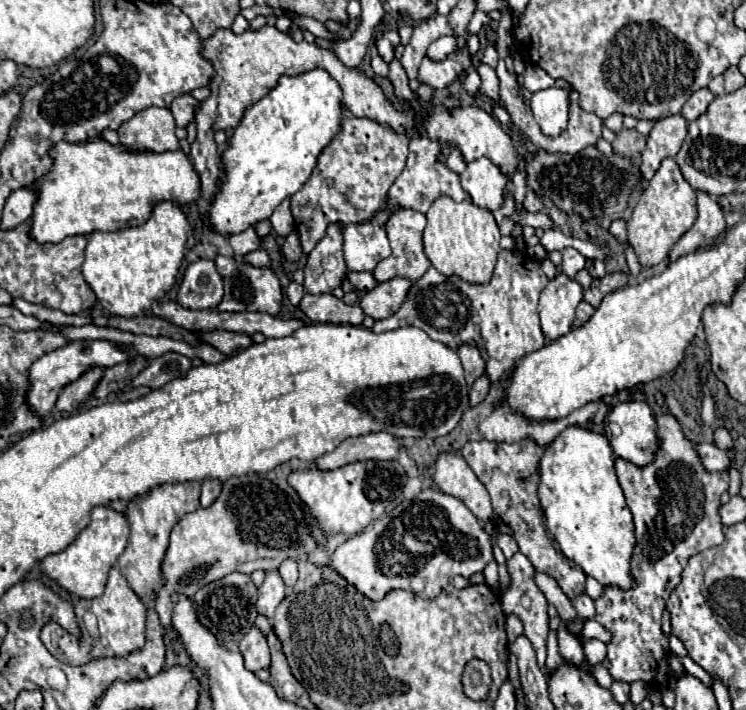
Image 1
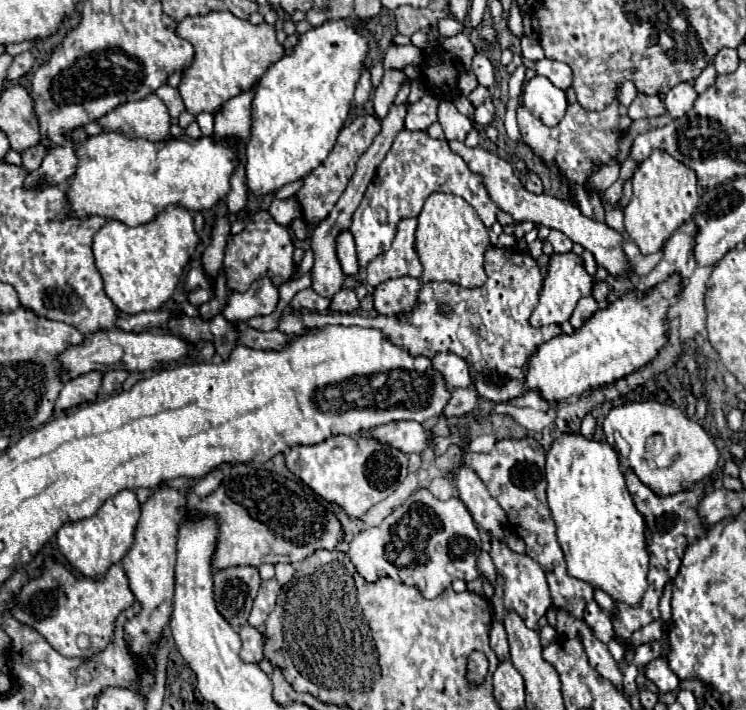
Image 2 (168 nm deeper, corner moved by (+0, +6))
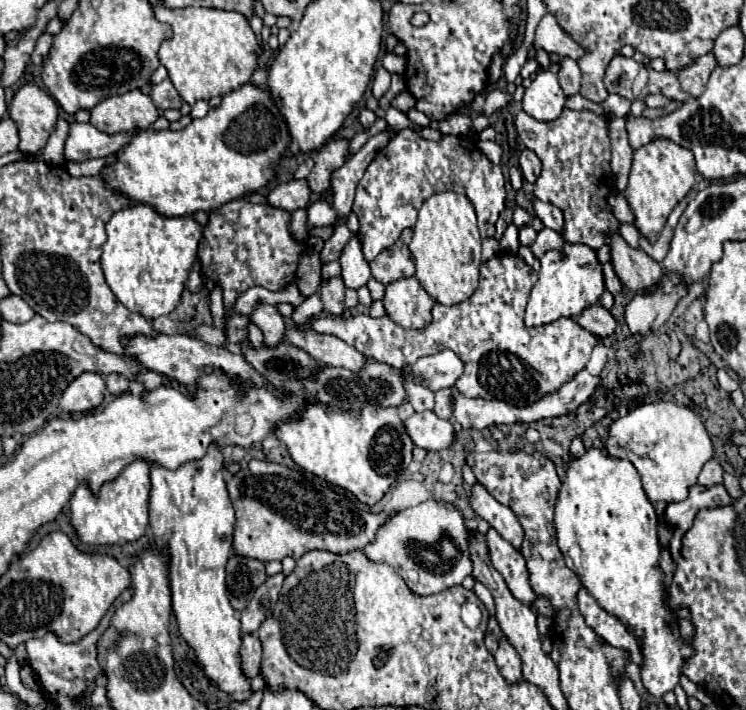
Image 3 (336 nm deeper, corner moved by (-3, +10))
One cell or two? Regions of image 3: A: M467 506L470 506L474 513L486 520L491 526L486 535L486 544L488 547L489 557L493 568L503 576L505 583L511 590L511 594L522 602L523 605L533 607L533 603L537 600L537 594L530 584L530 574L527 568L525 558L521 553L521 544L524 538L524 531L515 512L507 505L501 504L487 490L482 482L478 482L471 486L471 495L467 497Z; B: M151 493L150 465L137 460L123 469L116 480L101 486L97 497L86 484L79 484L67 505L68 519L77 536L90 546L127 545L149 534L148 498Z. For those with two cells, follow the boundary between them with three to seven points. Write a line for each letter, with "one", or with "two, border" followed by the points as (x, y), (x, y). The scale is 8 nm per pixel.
A: two, border (491, 528), (505, 539), (519, 550)
B: one

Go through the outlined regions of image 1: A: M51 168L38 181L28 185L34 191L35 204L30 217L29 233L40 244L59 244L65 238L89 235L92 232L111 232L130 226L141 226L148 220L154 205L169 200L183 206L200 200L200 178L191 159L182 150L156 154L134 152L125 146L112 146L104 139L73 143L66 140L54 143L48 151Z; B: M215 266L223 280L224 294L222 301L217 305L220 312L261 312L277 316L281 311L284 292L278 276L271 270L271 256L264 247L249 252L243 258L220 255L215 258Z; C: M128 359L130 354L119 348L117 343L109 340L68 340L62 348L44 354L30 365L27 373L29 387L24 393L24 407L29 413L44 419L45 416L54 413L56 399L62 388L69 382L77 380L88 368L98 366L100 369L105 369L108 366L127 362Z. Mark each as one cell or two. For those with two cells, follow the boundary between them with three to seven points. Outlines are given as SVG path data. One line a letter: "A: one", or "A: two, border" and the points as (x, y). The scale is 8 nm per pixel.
A: one
B: two, border (241, 258), (256, 266), (270, 267)
C: one

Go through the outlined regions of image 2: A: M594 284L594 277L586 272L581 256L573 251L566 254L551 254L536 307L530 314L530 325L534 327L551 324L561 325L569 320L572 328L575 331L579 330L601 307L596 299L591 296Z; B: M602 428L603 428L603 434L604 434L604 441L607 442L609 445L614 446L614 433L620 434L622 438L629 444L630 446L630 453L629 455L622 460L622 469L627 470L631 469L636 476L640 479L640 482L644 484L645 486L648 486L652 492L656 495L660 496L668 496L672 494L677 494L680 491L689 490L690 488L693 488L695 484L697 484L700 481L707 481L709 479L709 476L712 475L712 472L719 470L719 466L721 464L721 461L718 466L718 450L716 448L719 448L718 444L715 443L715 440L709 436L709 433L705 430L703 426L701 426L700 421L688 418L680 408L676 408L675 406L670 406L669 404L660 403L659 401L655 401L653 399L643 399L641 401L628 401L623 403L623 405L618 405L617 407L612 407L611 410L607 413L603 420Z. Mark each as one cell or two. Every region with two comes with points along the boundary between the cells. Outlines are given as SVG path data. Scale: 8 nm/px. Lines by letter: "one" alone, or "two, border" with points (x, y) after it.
A: two, border (590, 295), (583, 296), (577, 302), (569, 319)
B: one

